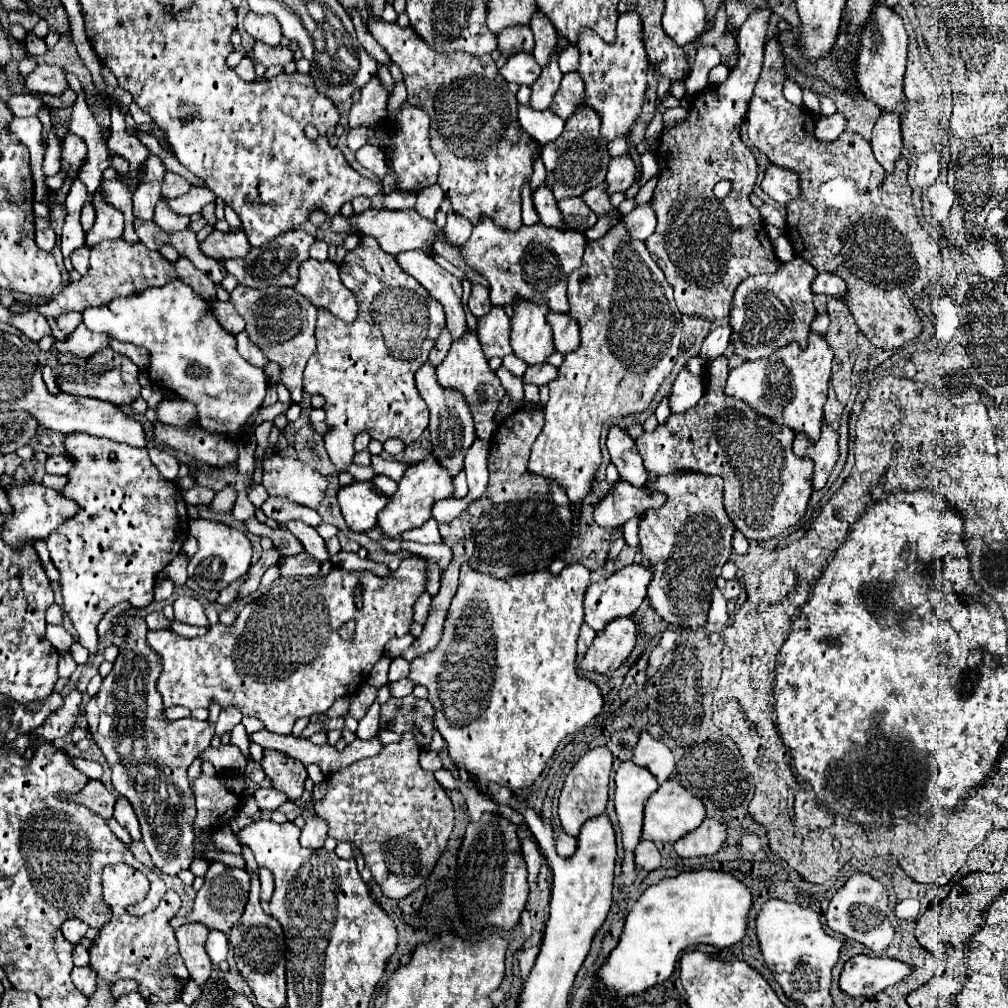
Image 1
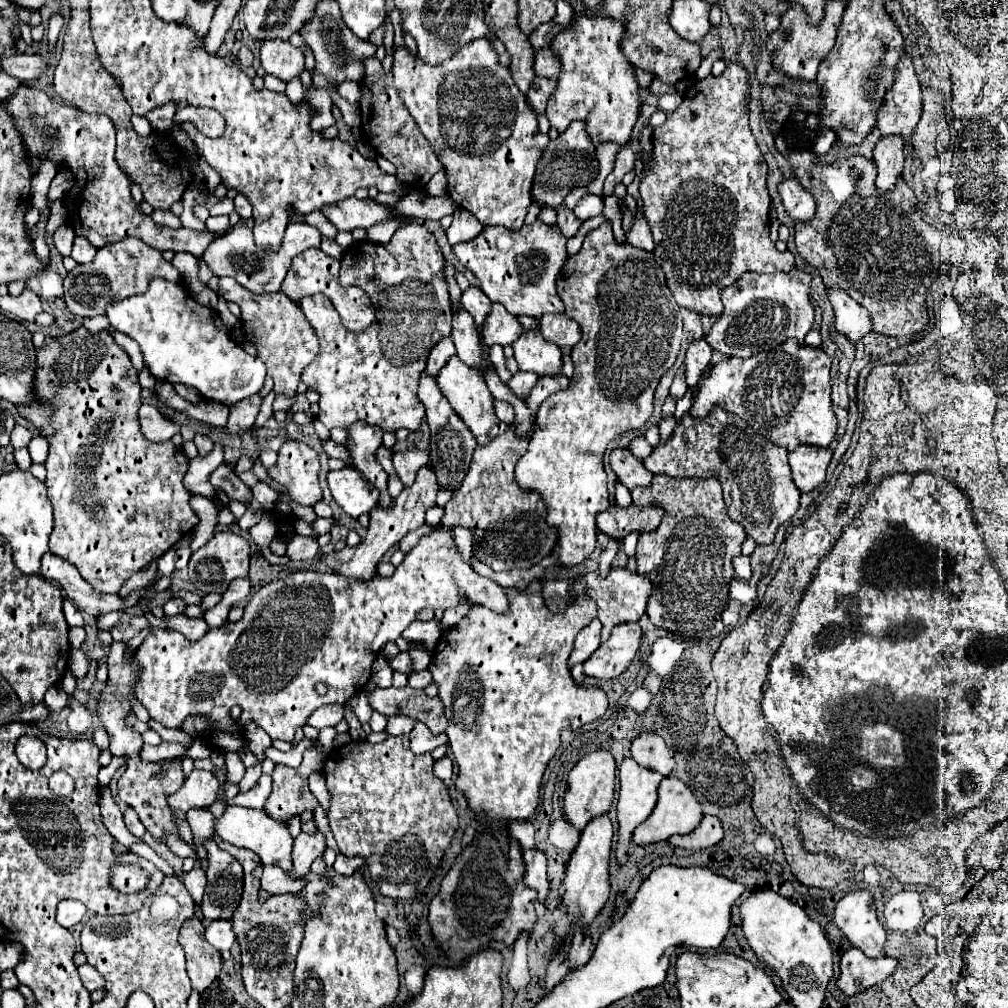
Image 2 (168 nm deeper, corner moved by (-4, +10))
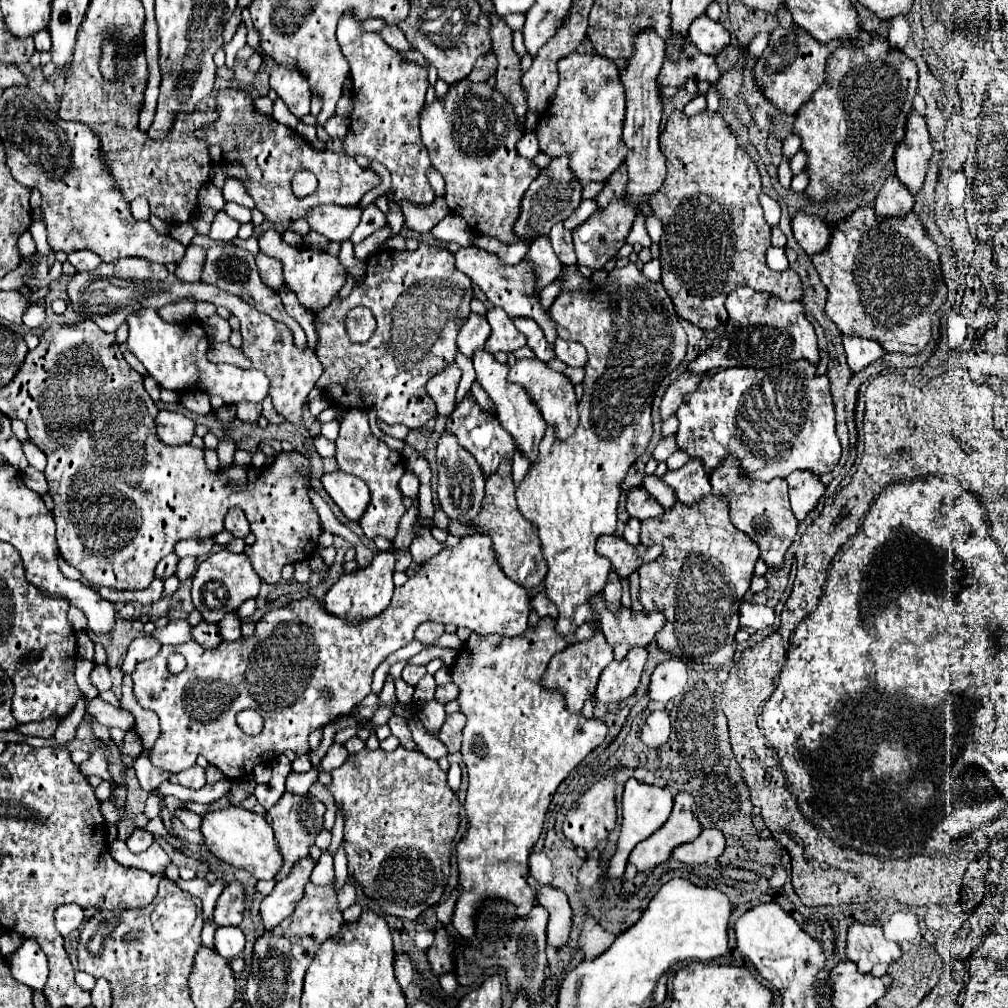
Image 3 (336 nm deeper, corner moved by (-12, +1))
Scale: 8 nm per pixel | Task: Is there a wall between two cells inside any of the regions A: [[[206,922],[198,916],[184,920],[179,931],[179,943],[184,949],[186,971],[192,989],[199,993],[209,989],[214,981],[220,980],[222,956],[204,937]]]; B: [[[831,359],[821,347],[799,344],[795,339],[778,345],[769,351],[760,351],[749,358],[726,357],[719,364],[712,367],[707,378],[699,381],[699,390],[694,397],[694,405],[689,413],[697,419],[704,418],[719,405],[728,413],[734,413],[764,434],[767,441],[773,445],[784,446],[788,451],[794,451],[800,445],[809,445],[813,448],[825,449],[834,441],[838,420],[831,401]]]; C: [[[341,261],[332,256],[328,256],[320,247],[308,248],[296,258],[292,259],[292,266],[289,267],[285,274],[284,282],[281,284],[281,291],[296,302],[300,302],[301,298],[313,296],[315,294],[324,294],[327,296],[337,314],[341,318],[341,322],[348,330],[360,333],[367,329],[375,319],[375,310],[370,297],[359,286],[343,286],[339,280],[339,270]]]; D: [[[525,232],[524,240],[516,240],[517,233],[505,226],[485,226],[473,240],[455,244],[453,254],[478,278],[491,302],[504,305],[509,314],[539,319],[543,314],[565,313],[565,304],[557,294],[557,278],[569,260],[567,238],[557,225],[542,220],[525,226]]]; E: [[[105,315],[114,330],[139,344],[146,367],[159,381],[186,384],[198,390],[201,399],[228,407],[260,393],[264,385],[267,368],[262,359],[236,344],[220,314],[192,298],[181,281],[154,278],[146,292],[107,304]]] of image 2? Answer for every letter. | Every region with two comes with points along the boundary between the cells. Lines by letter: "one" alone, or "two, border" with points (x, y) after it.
A: one
B: one
C: one
D: one
E: one

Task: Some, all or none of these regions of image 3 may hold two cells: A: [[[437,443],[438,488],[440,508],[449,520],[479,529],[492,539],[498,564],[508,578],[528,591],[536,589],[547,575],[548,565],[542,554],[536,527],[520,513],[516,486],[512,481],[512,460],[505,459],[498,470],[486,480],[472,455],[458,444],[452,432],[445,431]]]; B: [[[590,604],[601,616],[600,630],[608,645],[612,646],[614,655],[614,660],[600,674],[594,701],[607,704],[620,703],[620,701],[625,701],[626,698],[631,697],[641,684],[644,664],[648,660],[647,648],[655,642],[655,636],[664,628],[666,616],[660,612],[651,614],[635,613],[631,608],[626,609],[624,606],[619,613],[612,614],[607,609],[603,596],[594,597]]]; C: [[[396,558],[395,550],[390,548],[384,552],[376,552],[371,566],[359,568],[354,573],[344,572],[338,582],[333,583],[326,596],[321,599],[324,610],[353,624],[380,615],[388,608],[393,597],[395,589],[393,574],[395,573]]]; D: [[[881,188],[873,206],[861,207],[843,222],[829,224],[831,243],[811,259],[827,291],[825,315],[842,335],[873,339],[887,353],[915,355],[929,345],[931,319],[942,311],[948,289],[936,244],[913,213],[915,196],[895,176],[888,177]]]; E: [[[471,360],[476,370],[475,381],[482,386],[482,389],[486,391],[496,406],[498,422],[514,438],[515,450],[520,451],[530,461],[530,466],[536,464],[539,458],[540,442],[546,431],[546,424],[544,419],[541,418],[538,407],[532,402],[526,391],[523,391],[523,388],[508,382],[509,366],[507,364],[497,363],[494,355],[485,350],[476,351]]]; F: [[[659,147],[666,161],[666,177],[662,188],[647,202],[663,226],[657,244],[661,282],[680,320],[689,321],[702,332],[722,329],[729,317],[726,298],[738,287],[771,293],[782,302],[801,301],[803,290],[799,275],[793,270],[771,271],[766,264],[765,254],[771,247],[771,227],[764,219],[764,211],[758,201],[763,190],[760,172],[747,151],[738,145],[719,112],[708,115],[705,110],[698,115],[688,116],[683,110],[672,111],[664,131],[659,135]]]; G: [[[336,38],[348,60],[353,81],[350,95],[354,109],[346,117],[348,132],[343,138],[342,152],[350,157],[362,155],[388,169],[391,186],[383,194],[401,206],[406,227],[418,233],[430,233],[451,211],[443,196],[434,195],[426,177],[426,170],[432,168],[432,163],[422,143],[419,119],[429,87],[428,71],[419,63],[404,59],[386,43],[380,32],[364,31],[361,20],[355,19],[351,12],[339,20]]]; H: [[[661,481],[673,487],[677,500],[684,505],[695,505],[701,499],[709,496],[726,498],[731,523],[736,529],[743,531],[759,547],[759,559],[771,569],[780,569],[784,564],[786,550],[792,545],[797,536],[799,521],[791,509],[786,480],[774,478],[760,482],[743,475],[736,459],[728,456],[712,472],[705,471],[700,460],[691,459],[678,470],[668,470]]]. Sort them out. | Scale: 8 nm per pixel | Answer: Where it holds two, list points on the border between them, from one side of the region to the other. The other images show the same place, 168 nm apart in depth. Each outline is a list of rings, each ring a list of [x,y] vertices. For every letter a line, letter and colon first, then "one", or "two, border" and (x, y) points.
A: two, border (487, 480), (484, 483), (484, 496), (479, 513), (473, 519), (474, 527)
B: two, border (646, 648), (644, 646), (634, 646), (621, 660), (614, 660)
C: one
D: two, border (873, 206), (873, 211), (878, 218), (900, 217), (908, 212), (912, 212)
E: one
F: one
G: two, border (435, 196), (428, 204), (415, 204), (404, 201), (400, 205)
H: one

